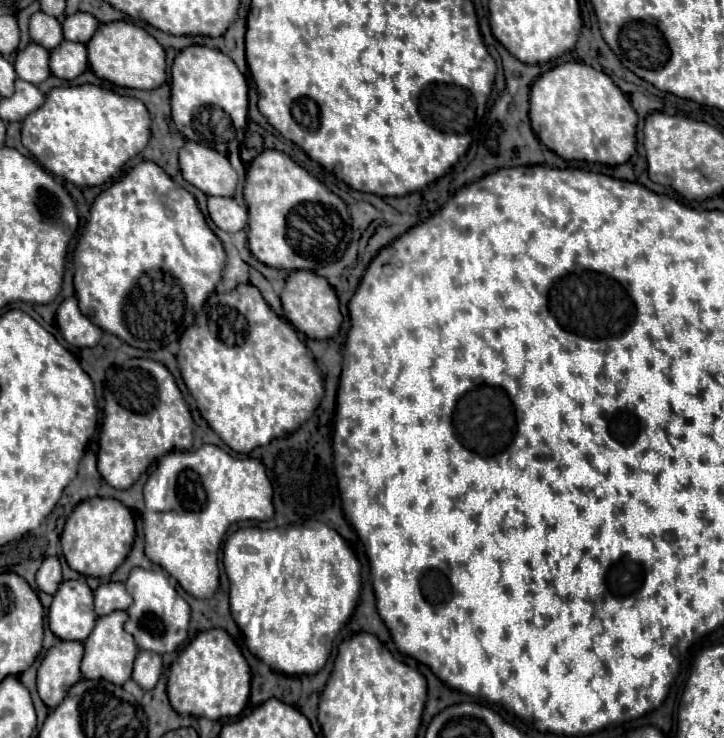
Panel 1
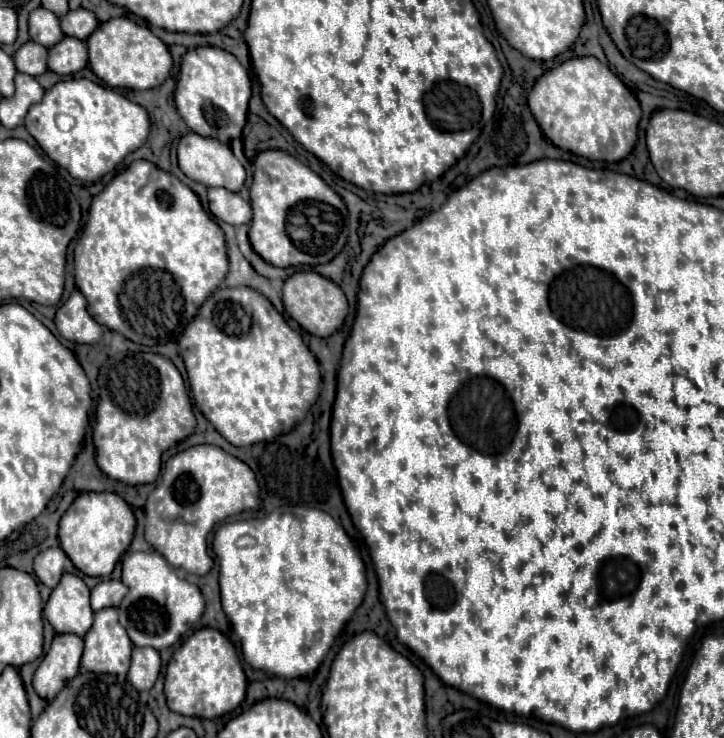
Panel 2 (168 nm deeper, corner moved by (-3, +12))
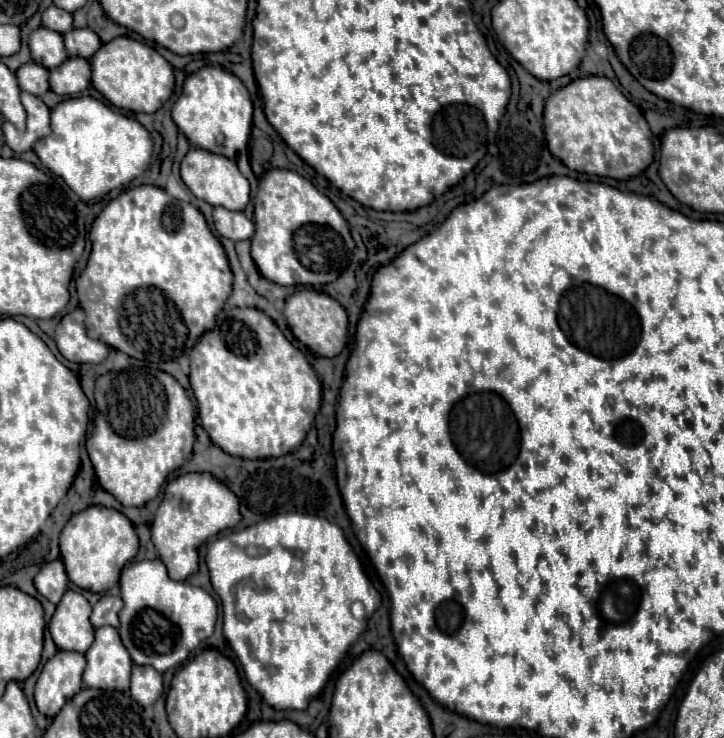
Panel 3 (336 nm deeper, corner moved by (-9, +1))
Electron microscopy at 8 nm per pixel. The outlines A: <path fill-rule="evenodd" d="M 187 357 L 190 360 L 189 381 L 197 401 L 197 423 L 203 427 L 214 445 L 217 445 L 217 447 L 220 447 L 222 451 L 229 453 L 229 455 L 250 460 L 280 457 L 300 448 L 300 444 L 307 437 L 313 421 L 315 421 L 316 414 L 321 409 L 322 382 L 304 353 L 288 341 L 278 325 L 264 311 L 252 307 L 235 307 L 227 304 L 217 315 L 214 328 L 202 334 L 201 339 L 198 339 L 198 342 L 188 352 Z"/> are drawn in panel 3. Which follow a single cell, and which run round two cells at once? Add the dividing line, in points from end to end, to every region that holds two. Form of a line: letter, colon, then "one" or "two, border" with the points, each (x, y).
A: one

